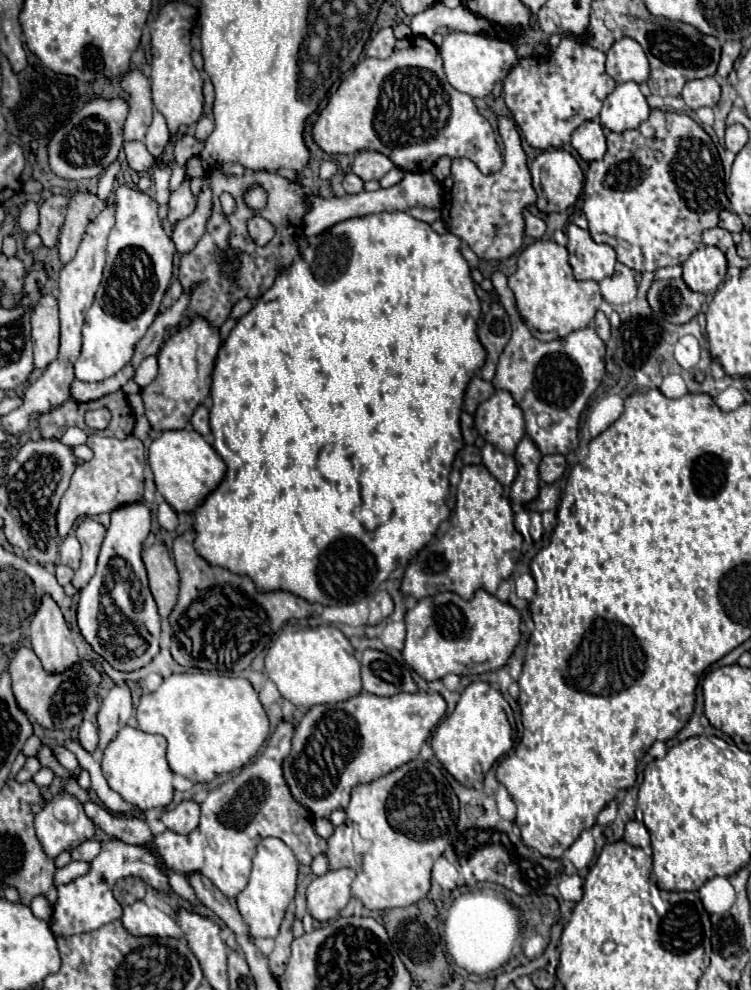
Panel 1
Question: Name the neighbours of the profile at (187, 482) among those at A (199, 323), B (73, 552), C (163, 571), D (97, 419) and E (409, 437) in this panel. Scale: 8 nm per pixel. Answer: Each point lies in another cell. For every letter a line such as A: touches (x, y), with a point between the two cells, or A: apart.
A: touches (171, 429)
B: apart
C: apart
D: apart
E: touches (219, 481)

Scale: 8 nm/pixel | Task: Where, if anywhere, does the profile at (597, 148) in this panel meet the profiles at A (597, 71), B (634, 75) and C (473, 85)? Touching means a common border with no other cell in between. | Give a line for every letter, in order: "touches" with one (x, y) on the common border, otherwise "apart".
A: touches (578, 126)
B: apart
C: apart

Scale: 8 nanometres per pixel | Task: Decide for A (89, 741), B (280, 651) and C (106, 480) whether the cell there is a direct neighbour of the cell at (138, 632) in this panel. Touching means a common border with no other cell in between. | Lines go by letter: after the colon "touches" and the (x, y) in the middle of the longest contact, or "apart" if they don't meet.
A: apart
B: apart
C: touches (126, 504)

